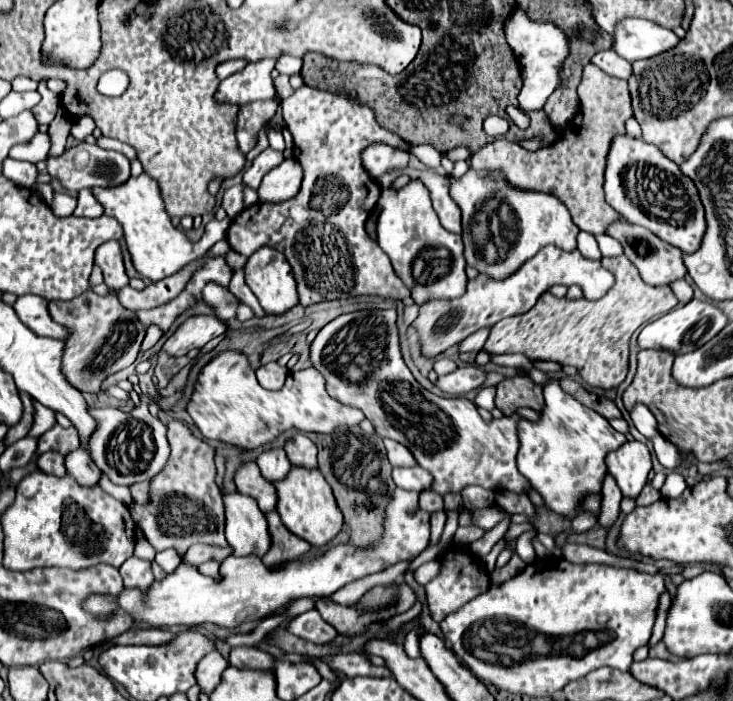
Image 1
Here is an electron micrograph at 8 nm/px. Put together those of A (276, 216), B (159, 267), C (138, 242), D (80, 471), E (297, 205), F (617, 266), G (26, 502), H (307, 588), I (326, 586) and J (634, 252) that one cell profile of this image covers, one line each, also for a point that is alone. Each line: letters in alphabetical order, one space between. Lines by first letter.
A E
B C
D
F
G
H I
J

